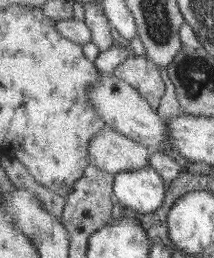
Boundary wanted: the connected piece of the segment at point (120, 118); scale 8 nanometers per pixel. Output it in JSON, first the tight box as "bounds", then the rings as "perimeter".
{"bounds":[89,73,173,153],"perimeter":[[[114,73],[103,74],[103,76],[101,76],[101,80],[99,80],[99,82],[95,82],[95,86],[91,86],[91,88],[89,88],[89,99],[91,99],[91,103],[97,107],[99,115],[105,119],[105,123],[107,123],[109,127],[125,133],[135,141],[141,142],[141,144],[148,147],[151,153],[173,153],[173,151],[169,151],[169,149],[167,149],[167,146],[169,146],[168,121],[159,117],[159,113],[156,112],[156,109],[149,103],[149,100],[143,97],[141,92],[137,90],[133,84],[127,83],[127,81],[115,76]]]}

